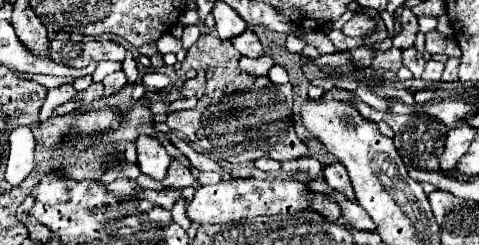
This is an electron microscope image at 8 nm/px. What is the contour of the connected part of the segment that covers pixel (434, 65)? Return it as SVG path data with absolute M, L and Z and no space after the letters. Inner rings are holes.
M429 60L421 78L423 78L423 80L429 80L429 82L439 82L439 80L441 80L441 74L443 74L443 64Z

